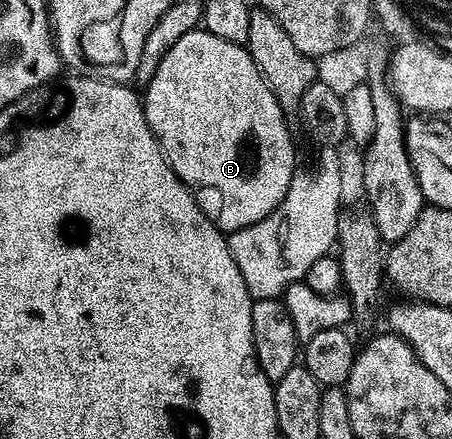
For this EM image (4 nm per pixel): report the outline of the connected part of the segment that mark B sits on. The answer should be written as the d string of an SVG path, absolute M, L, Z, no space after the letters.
M202 29L185 33L185 37L181 37L181 41L177 41L177 45L173 45L169 49L169 53L165 53L165 57L157 65L153 77L145 84L145 94L142 96L142 101L147 124L155 135L155 139L159 142L159 148L163 150L167 164L173 169L173 173L177 173L179 180L191 188L200 209L205 213L205 217L209 217L209 221L213 221L213 225L220 231L230 233L245 229L249 225L257 225L257 221L269 217L269 213L273 213L273 209L277 209L277 205L281 205L285 193L289 193L291 179L297 170L295 143L291 140L290 129L287 128L288 116L284 115L281 105L277 105L277 97L273 97L269 85L257 69L257 65L246 46L233 45L233 41L213 37L213 33Z

